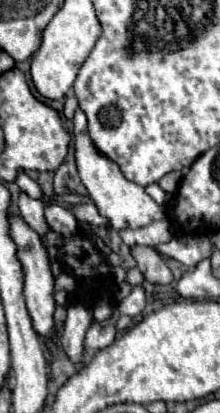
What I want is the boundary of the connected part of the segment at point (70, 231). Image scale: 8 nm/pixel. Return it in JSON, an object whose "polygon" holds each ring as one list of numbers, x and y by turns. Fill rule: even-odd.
{"polygon":[[47,204,45,218,47,218,49,228,53,232,57,232,61,238,69,238,69,236,77,234,77,218,69,210,55,206,55,204]]}

